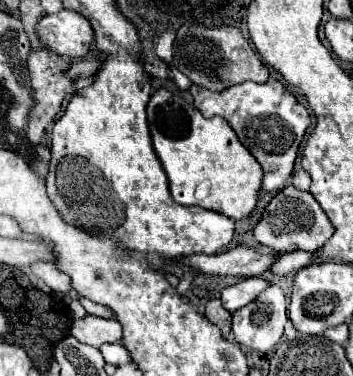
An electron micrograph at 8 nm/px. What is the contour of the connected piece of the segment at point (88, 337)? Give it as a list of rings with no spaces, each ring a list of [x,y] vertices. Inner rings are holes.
[[[87,314],[85,318],[73,322],[71,334],[83,344],[99,348],[105,342],[119,342],[123,338],[123,328],[115,318],[101,318]]]

